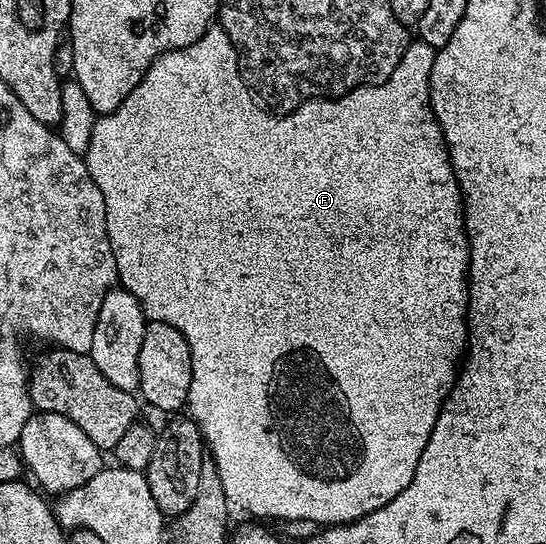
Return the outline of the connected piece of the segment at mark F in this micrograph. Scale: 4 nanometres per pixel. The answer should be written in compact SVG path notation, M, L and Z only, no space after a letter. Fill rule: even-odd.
M212 26L212 27L210 27L210 28L208 28L208 30L207 30L207 32L206 32L206 33L205 33L205 35L204 35L204 36L202 36L202 37L201 37L201 38L197 38L197 42L193 42L193 43L192 43L192 44L190 44L190 45L189 45L189 46L185 46L185 47L184 47L184 48L178 48L178 49L177 49L177 50L173 50L173 51L172 51L172 52L166 52L166 53L165 53L165 54L161 54L161 55L160 55L160 56L158 56L158 58L156 58L156 60L155 60L155 61L153 61L153 62L152 62L152 64L151 64L151 65L150 65L150 66L149 66L149 70L148 70L148 71L147 71L147 73L145 73L145 74L144 74L144 75L143 75L143 77L142 77L142 78L141 78L141 82L137 82L137 86L133 86L133 90L132 90L132 91L131 91L131 93L130 93L130 94L129 94L129 95L127 95L127 97L126 97L126 98L125 98L125 99L123 99L123 101L122 101L122 102L121 102L121 106L117 106L117 110L113 110L113 111L112 111L112 112L104 112L104 113L102 113L102 115L100 115L100 116L99 116L99 117L98 117L98 119L96 119L96 121L95 121L95 125L94 125L94 126L93 126L93 132L92 132L92 137L91 137L91 138L90 138L90 139L89 139L89 146L88 146L88 150L87 150L87 152L86 152L86 153L85 153L85 159L86 159L86 161L87 161L87 169L88 169L88 170L89 170L89 174L90 174L90 175L91 175L91 177L92 177L92 178L93 178L93 182L97 182L97 190L101 190L101 194L102 194L102 195L103 195L103 197L104 197L104 198L105 198L105 226L106 226L106 227L107 227L107 233L108 233L108 234L109 234L109 242L110 242L110 243L111 243L111 249L112 249L112 250L113 250L113 258L114 258L114 259L115 259L115 261L116 261L116 262L117 262L117 270L118 270L118 271L119 271L119 278L118 278L118 283L119 283L119 284L120 284L120 285L122 285L122 287L123 287L123 288L124 288L124 289L125 289L125 290L126 290L126 292L128 292L128 293L129 293L129 294L133 294L133 298L137 298L137 302L138 302L138 303L139 303L139 305L140 305L140 306L141 306L141 310L142 310L142 311L143 311L143 315L144 315L144 317L146 317L146 319L147 319L147 320L148 320L148 321L152 321L152 320L156 320L156 321L157 321L157 322L169 322L169 326L177 326L177 330L181 330L181 334L182 334L182 335L183 335L183 337L184 337L184 338L185 338L185 342L189 342L189 346L190 346L190 347L191 347L191 385L190 385L190 386L189 386L189 394L188 394L188 395L187 395L187 403L186 403L186 407L187 407L187 408L188 408L188 409L190 409L190 408L191 408L191 412L189 412L189 416L190 416L190 419L192 419L192 420L194 420L194 421L195 421L195 423L196 423L196 424L198 424L198 425L199 425L199 430L200 430L200 432L202 432L202 434L203 434L203 439L204 439L204 441L205 441L205 444L206 444L206 447L207 447L207 448L208 448L208 449L209 449L209 456L210 456L210 459L212 459L212 460L214 460L214 462L215 462L215 465L216 465L216 466L217 466L217 474L218 474L218 475L219 475L219 477L220 477L220 478L221 478L221 486L225 486L225 498L226 498L226 499L227 499L227 503L228 503L228 505L231 505L231 506L234 506L234 507L235 507L235 504L236 504L236 506L237 506L237 507L239 507L239 508L240 508L240 510L241 510L241 511L243 511L243 512L248 512L248 514L249 514L249 515L251 515L251 516L248 516L248 517L251 517L251 518L263 518L263 517L259 517L259 516L268 516L268 518L269 518L269 519L271 519L271 520L279 520L279 521L278 521L278 522L286 522L286 521L289 521L289 520L308 520L308 521L309 521L309 522L313 522L313 523L314 523L314 524L315 524L315 525L317 525L317 526L330 526L330 525L333 525L333 524L352 524L352 523L353 523L353 521L355 521L355 520L359 520L359 519L361 519L361 517L362 517L362 516L364 516L364 515L365 515L365 514L373 514L373 510L381 510L381 506L385 506L385 502L393 502L393 498L397 498L397 494L401 494L401 490L405 490L405 486L409 486L409 482L413 482L413 474L414 474L414 473L415 473L415 471L416 471L416 470L417 470L417 462L418 462L418 461L419 461L419 459L420 459L420 458L421 458L421 450L425 450L425 442L429 442L429 434L433 434L433 426L434 426L434 425L435 425L435 423L436 423L436 422L437 422L437 418L438 418L438 417L439 417L439 411L440 411L440 410L441 410L441 406L442 406L442 405L443 405L443 403L444 403L444 402L445 402L445 398L446 398L446 397L447 397L447 396L448 396L448 395L449 395L449 393L451 393L451 387L452 387L452 386L453 386L453 385L455 385L455 381L456 381L456 379L457 379L457 373L458 373L458 371L459 371L459 369L460 369L460 367L461 367L461 361L462 361L462 359L463 359L463 357L464 357L464 355L465 355L465 353L466 353L466 351L467 351L467 321L468 321L468 318L467 318L467 304L468 304L468 298L469 298L469 296L470 296L470 285L469 285L469 284L468 284L468 278L469 278L469 271L470 271L470 248L469 248L469 246L468 246L468 242L467 242L467 235L466 235L466 229L465 229L465 225L464 225L464 222L463 222L463 202L462 202L462 192L461 192L461 190L460 190L460 186L459 186L459 183L458 183L458 182L457 182L457 180L456 180L456 176L455 176L455 171L453 171L453 169L452 169L452 164L451 164L451 159L450 159L450 158L449 158L449 154L448 154L448 153L447 153L447 143L446 143L446 142L445 142L445 138L444 138L444 137L443 137L443 135L442 135L442 134L441 134L441 126L440 126L440 125L439 125L439 123L438 123L438 122L437 122L437 118L436 118L436 117L435 117L435 115L434 115L434 114L433 114L433 110L432 110L432 109L431 109L431 71L432 71L432 70L433 70L433 62L434 62L434 61L435 61L435 53L436 53L436 51L437 51L437 49L435 49L435 48L434 48L434 47L433 47L433 46L429 46L429 45L428 45L428 44L426 44L426 43L425 43L425 41L423 41L423 40L421 40L421 39L418 39L418 38L415 38L415 39L412 39L412 40L411 40L411 41L410 41L410 43L408 43L408 45L407 45L407 49L406 49L406 50L405 50L405 54L404 54L404 55L403 55L403 57L402 57L402 58L401 58L401 62L397 62L397 70L393 70L393 74L389 74L389 78L388 78L388 79L387 79L387 80L386 80L386 81L385 81L385 82L381 82L381 83L380 83L380 84L365 84L365 85L362 85L362 86L360 86L360 87L358 87L358 88L354 88L354 90L352 90L352 92L347 92L347 93L346 93L346 94L344 94L344 95L343 95L343 96L337 96L337 97L334 97L334 98L320 98L320 99L317 99L317 100L309 100L309 101L307 101L307 103L306 103L306 104L301 104L301 105L299 105L299 107L298 107L298 108L293 108L293 109L290 109L290 111L288 111L288 112L287 112L287 113L286 113L286 114L287 114L287 115L288 115L288 116L270 116L270 114L269 114L269 113L267 113L267 112L266 112L266 110L265 110L265 109L263 109L263 108L262 108L262 106L261 106L261 105L259 105L259 104L258 104L258 102L257 102L257 101L255 101L255 100L258 100L258 99L256 99L256 97L255 97L255 96L254 96L254 95L253 95L253 93L252 93L252 91L251 91L251 89L250 89L250 88L248 88L248 87L247 87L247 84L246 84L246 83L245 83L245 82L244 82L244 81L243 81L243 74L242 74L242 72L240 72L240 71L239 71L239 55L238 55L238 54L237 54L237 50L236 50L236 49L235 49L235 47L234 47L234 46L233 46L233 42L232 42L232 41L231 41L231 39L230 39L230 38L229 38L229 34L225 34L225 30L224 30L224 29L223 29L223 27L222 27L222 26Z

